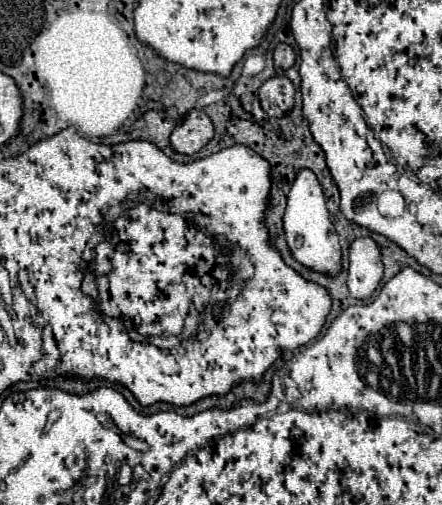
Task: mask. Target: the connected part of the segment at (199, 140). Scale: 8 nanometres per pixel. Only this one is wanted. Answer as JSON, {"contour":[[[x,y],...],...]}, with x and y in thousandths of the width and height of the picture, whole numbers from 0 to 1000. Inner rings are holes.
{"contour":[[[434,216],[389,259],[385,287],[398,303],[434,307],[452,299],[484,271],[484,251],[475,232],[457,216]]]}

